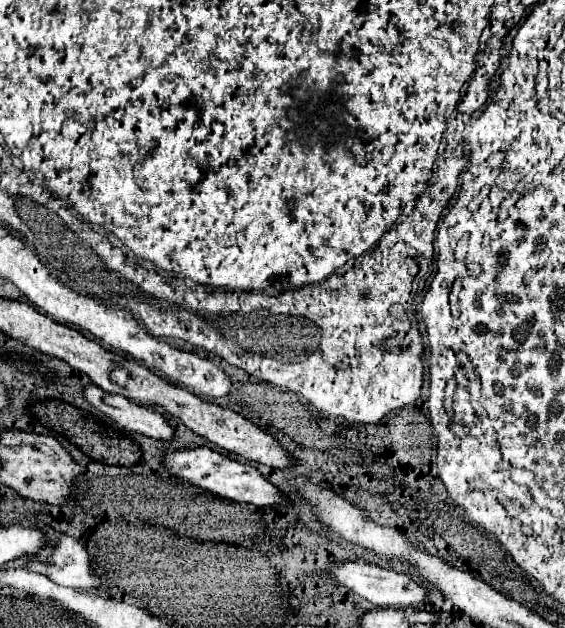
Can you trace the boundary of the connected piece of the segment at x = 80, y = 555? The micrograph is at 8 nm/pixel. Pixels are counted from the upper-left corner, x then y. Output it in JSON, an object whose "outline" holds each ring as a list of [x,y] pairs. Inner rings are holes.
{"outline":[[[62,535],[58,547],[52,551],[52,561],[30,561],[28,569],[46,575],[50,581],[76,589],[96,589],[102,585],[98,573],[90,567],[90,555],[82,543]]]}

